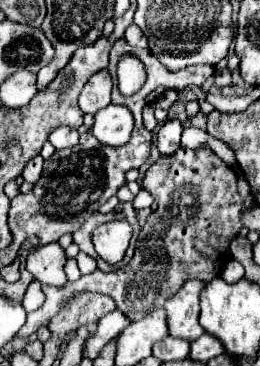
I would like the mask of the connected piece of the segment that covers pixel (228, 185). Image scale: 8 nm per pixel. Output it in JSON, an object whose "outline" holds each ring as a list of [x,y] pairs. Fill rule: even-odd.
{"outline":[[[178,148],[176,154],[162,156],[156,164],[152,164],[148,168],[148,172],[142,180],[142,188],[146,188],[154,196],[158,210],[152,212],[148,216],[148,222],[142,226],[132,260],[114,272],[96,270],[94,274],[82,276],[76,282],[68,282],[64,288],[42,286],[46,300],[36,312],[28,314],[26,326],[20,328],[16,338],[26,338],[26,336],[34,334],[40,326],[46,326],[48,320],[62,310],[66,298],[70,298],[74,292],[90,290],[90,292],[108,294],[110,298],[114,298],[120,312],[124,312],[130,320],[140,320],[146,314],[150,314],[152,310],[162,308],[164,302],[170,296],[174,296],[186,280],[196,278],[202,282],[210,282],[212,278],[216,278],[222,272],[226,260],[230,258],[228,242],[240,232],[240,228],[242,228],[240,226],[240,214],[244,214],[244,206],[242,206],[244,200],[236,190],[236,172],[208,148],[198,148],[198,150]]]}

